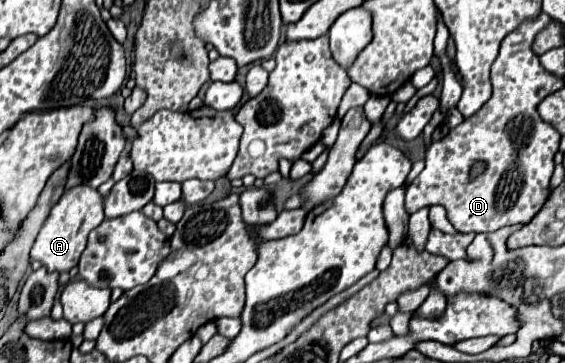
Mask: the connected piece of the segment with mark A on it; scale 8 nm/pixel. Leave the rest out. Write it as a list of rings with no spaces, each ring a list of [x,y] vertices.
[[[80,185],[74,189],[66,189],[64,195],[60,197],[60,201],[52,207],[48,219],[44,221],[30,257],[40,261],[50,273],[52,271],[70,271],[72,267],[78,265],[78,259],[86,247],[86,239],[88,233],[98,227],[104,221],[104,199],[98,193],[98,189],[90,189],[88,185]]]

